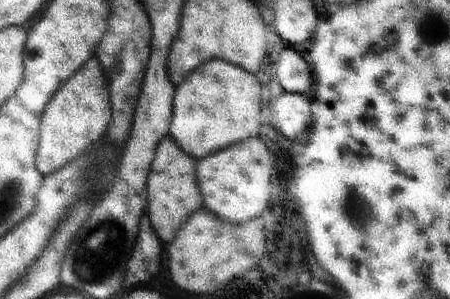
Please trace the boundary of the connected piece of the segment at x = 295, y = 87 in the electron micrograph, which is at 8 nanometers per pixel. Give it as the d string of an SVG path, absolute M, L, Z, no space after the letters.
M293 48L279 52L279 60L275 62L275 76L285 92L305 94L313 86L311 68Z

